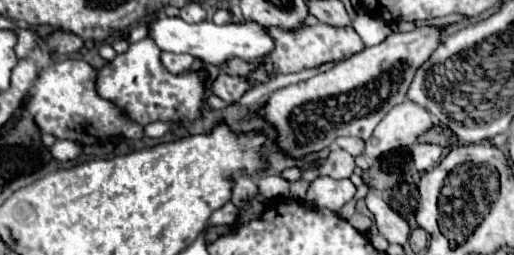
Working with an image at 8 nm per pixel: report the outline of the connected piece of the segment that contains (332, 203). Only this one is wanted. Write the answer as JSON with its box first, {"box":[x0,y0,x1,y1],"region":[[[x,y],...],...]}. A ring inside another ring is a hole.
{"box":[305,176,355,212],"region":[[[319,176],[311,182],[305,202],[317,208],[329,208],[337,212],[355,196],[355,186],[351,180],[333,180],[329,176]]]}

